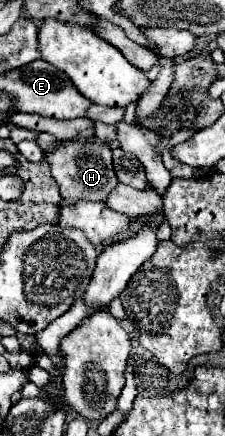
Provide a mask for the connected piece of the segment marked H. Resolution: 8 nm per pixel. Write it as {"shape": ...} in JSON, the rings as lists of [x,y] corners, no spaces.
{"shape":[[[76,136],[72,140],[60,142],[54,150],[46,152],[44,158],[50,164],[54,180],[60,186],[62,198],[66,198],[68,202],[76,202],[76,200],[102,202],[110,194],[110,190],[118,184],[118,178],[112,168],[112,150],[96,136],[92,138]]]}

